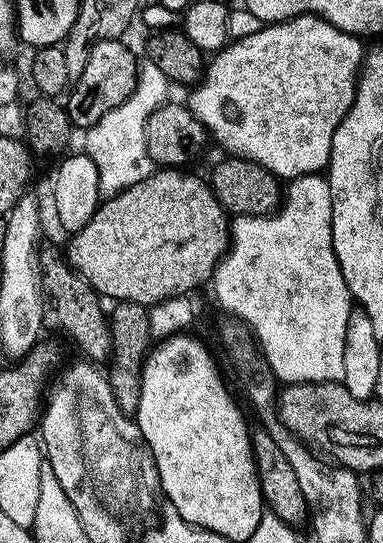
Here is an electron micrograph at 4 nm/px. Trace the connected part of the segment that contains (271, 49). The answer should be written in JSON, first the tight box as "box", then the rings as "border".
{"box":[190,16,366,182],"border":[[[300,16],[296,20],[288,20],[285,24],[273,24],[264,26],[259,29],[253,36],[248,36],[245,40],[229,43],[223,51],[215,53],[216,60],[207,65],[204,79],[195,85],[196,92],[190,99],[192,112],[202,122],[202,126],[208,131],[209,137],[216,140],[222,147],[228,151],[229,157],[237,160],[248,160],[250,163],[264,167],[273,175],[279,177],[281,181],[291,182],[302,178],[303,176],[315,176],[323,173],[327,169],[328,163],[332,160],[332,143],[334,134],[338,130],[340,123],[348,116],[349,110],[354,106],[356,101],[356,86],[360,78],[360,69],[364,66],[366,48],[363,48],[361,41],[357,37],[346,34],[338,30],[333,24],[327,24],[324,20],[319,20],[317,16]]]}

